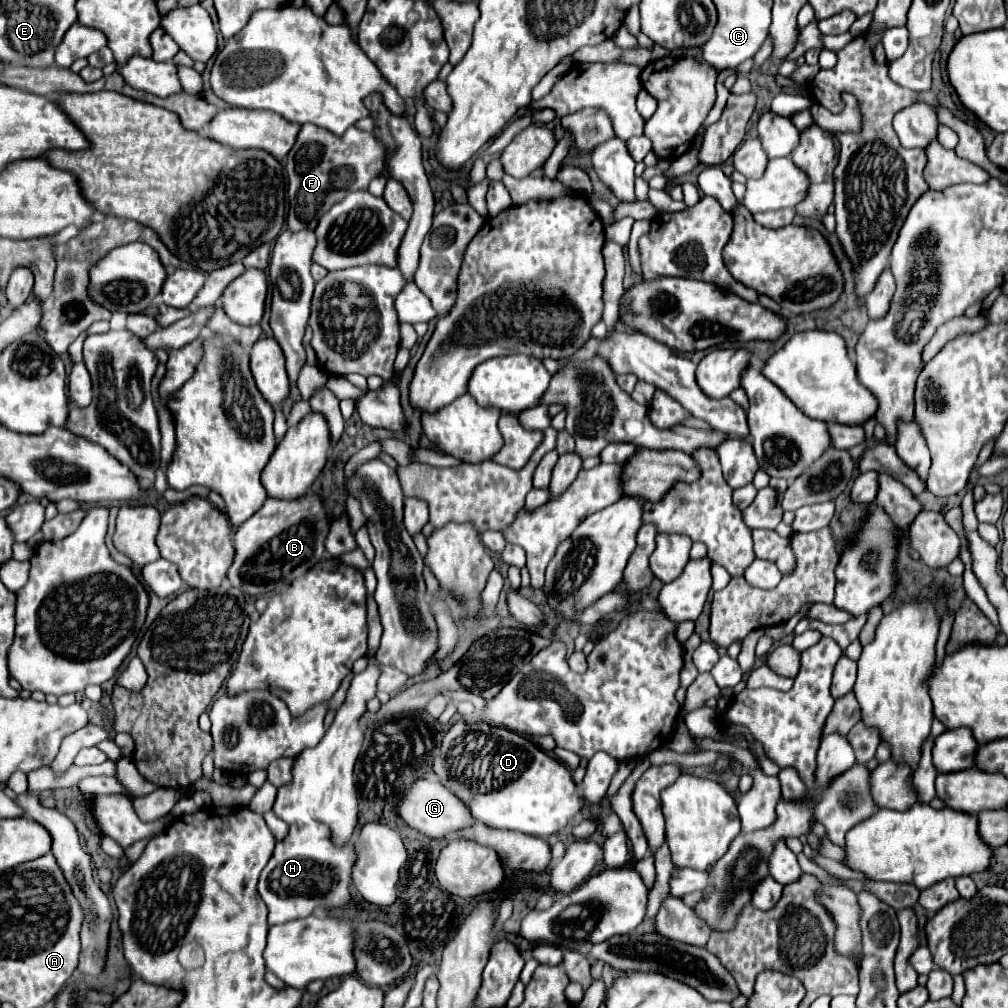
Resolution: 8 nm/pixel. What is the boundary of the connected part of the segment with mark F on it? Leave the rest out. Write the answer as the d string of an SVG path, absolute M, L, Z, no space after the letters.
M311 123L301 125L299 135L291 151L287 153L287 163L285 163L285 173L287 173L287 195L289 195L289 215L287 215L287 227L291 231L299 231L303 227L315 229L319 217L329 211L335 203L339 203L347 193L357 191L357 189L367 189L369 181L379 177L385 167L385 147L377 139L373 131L361 131L357 127L349 127L345 135L329 135L329 131L321 127L313 127Z

